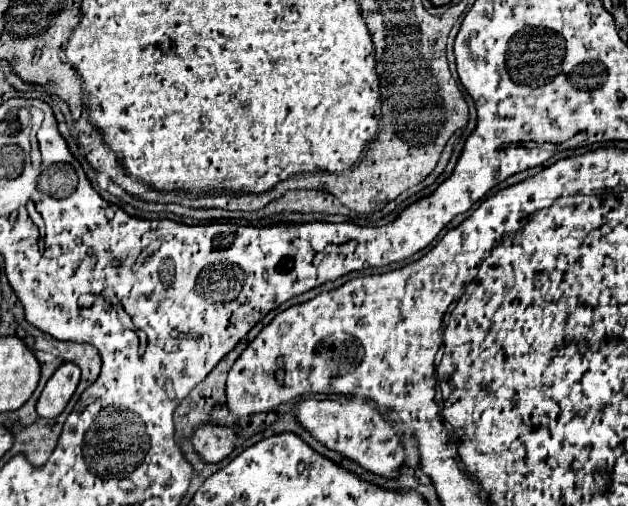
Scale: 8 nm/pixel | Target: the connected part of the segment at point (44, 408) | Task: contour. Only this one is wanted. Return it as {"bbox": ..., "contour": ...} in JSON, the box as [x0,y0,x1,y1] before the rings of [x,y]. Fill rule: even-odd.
{"bbox":[37,363,81,419],"contour":[[[63,363],[53,373],[53,377],[47,381],[47,385],[37,401],[39,417],[55,419],[69,403],[71,395],[75,393],[75,389],[79,385],[79,379],[81,379],[79,367],[75,363]]]}

